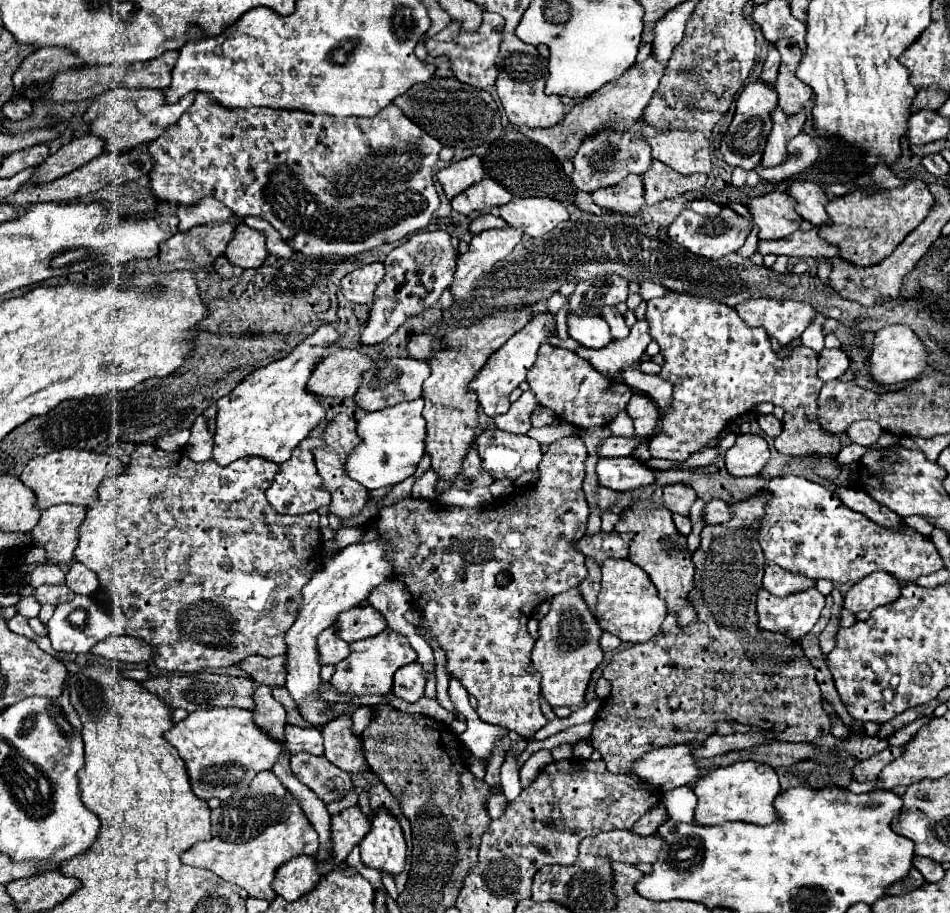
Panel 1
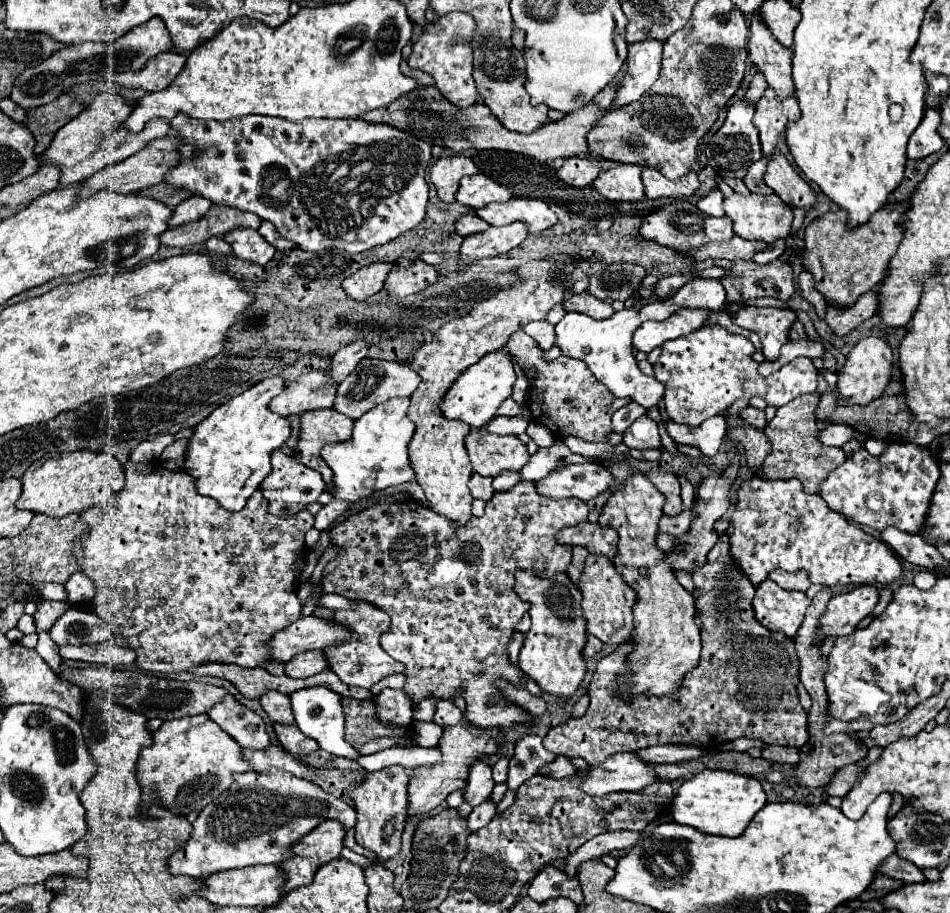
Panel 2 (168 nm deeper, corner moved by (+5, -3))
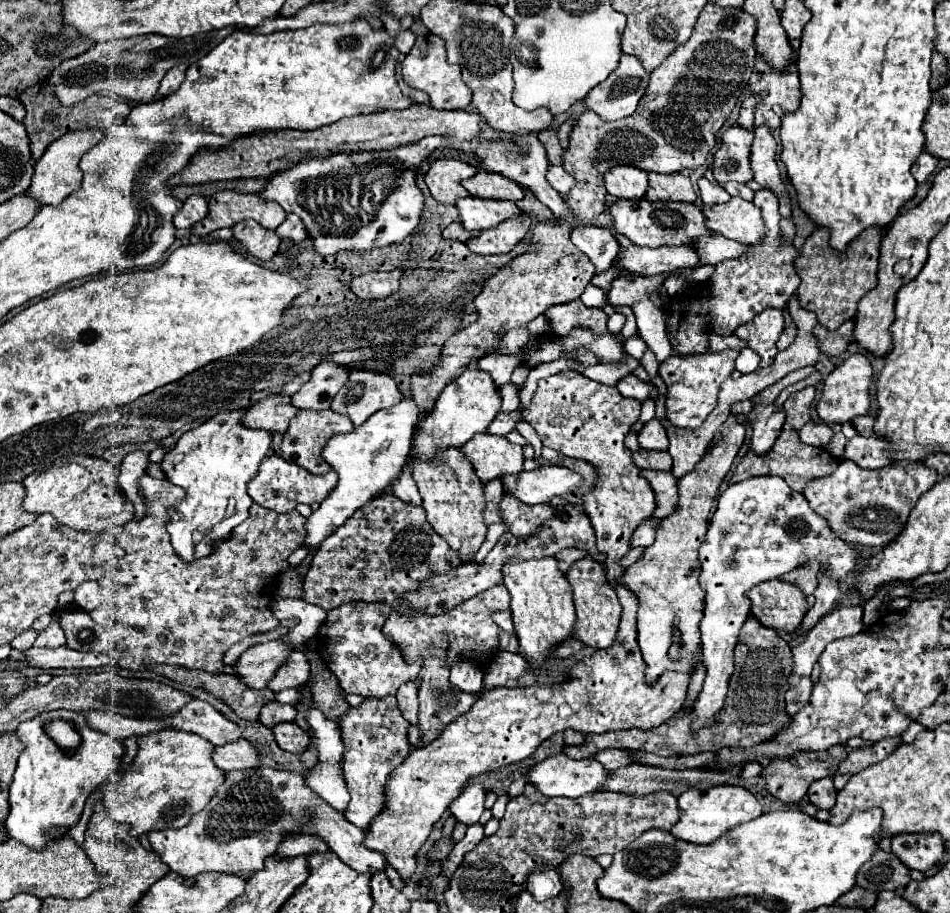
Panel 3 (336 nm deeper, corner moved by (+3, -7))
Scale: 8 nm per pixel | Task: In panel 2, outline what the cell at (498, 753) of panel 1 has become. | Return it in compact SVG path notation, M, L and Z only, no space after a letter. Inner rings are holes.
M487 797L487 799L485 799L483 803L479 803L479 805L471 811L471 815L467 817L469 829L471 829L471 831L477 831L477 829L485 827L485 825L493 819L495 811L497 811L497 803L495 803L491 797Z

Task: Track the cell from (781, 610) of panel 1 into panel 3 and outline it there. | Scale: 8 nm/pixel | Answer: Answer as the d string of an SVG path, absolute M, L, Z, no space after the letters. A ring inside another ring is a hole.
M771 579L753 587L749 591L749 601L753 617L777 633L793 633L807 613L805 593L781 579Z

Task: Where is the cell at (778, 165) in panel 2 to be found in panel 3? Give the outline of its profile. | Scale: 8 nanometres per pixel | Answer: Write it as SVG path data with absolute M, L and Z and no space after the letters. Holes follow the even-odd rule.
M761 125L761 127L753 127L755 133L755 141L751 145L751 169L755 173L755 181L767 189L779 189L785 191L785 185L781 181L779 175L779 167L777 167L777 141L773 139L771 131Z

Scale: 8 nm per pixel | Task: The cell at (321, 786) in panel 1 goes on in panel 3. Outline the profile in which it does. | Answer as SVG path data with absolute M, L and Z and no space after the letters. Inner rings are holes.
M233 741L227 745L219 745L213 749L213 763L223 769L223 771L233 771L233 769L251 769L261 765L257 749L245 741Z

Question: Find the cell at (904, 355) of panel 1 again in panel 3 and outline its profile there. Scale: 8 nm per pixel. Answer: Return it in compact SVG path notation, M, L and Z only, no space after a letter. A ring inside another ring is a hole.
M855 353L847 361L843 361L831 375L823 379L823 393L817 403L817 415L825 423L845 423L857 415L865 415L869 411L869 383L871 383L871 363L865 355Z

